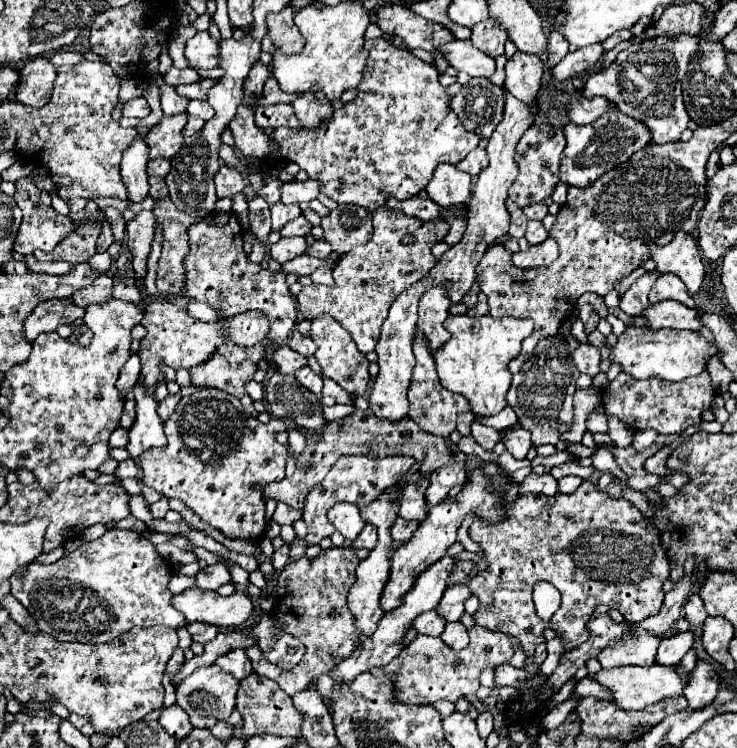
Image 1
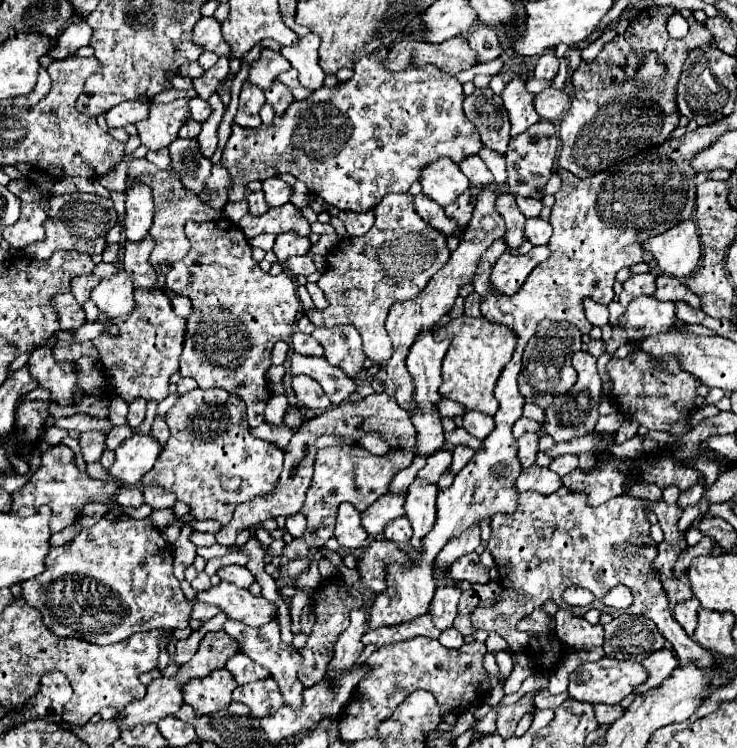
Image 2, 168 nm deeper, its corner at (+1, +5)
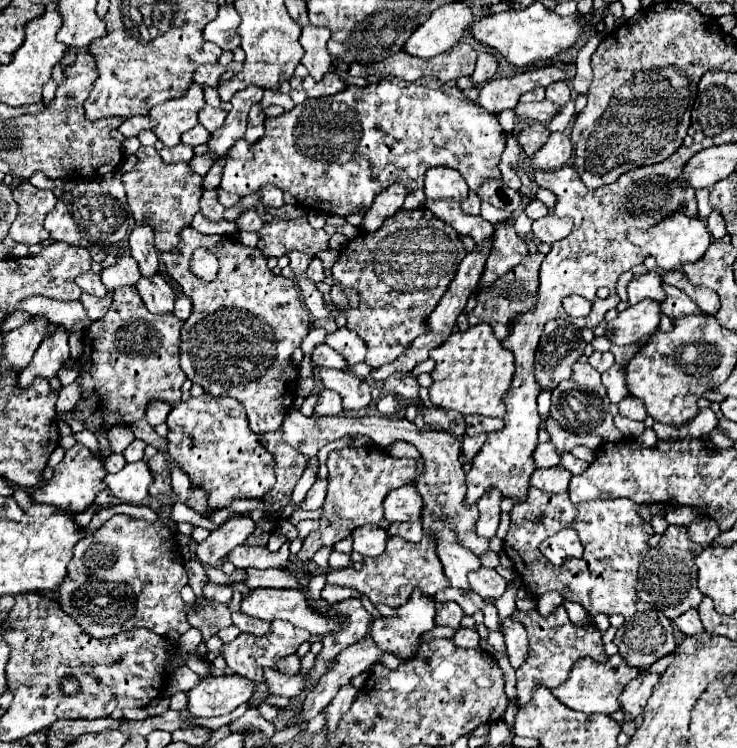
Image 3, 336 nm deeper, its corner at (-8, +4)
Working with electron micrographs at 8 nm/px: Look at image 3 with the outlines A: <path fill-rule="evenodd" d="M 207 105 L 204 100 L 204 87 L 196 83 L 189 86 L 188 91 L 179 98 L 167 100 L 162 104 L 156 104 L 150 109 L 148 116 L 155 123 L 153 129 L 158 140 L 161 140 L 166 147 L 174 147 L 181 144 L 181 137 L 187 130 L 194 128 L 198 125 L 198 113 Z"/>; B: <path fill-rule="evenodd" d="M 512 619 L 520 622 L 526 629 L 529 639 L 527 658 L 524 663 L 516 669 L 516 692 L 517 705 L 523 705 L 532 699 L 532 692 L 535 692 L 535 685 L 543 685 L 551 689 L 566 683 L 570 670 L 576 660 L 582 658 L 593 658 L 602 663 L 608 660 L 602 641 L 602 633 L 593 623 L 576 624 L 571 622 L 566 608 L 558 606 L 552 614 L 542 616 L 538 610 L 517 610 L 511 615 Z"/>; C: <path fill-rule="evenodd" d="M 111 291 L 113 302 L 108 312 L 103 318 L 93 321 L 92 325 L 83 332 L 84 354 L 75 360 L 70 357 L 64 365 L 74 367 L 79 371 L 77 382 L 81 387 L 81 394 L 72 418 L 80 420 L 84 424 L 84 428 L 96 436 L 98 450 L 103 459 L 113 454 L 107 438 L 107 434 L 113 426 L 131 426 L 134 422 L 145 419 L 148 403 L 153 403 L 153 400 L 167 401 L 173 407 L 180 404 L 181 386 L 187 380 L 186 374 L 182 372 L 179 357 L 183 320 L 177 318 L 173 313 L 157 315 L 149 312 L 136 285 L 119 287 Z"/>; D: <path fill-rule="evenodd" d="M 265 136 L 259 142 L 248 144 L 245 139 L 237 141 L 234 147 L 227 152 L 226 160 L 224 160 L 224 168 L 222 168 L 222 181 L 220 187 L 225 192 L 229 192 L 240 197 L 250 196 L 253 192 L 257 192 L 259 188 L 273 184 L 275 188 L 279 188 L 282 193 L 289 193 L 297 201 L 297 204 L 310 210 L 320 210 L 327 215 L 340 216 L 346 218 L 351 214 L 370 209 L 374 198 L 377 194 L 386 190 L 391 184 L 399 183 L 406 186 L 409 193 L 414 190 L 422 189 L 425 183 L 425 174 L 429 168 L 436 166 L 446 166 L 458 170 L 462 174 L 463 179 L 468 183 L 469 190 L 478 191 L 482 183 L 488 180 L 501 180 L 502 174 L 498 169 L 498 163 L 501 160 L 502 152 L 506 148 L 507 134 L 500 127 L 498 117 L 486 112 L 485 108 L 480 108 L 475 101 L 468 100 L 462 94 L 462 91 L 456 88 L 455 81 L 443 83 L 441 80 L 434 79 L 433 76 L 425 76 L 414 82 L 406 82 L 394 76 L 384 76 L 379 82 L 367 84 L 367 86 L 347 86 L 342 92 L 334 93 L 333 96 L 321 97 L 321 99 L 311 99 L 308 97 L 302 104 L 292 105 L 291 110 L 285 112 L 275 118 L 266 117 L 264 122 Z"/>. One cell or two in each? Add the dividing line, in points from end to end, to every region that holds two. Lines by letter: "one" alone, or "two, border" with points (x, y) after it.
A: one
B: one
C: one
D: one

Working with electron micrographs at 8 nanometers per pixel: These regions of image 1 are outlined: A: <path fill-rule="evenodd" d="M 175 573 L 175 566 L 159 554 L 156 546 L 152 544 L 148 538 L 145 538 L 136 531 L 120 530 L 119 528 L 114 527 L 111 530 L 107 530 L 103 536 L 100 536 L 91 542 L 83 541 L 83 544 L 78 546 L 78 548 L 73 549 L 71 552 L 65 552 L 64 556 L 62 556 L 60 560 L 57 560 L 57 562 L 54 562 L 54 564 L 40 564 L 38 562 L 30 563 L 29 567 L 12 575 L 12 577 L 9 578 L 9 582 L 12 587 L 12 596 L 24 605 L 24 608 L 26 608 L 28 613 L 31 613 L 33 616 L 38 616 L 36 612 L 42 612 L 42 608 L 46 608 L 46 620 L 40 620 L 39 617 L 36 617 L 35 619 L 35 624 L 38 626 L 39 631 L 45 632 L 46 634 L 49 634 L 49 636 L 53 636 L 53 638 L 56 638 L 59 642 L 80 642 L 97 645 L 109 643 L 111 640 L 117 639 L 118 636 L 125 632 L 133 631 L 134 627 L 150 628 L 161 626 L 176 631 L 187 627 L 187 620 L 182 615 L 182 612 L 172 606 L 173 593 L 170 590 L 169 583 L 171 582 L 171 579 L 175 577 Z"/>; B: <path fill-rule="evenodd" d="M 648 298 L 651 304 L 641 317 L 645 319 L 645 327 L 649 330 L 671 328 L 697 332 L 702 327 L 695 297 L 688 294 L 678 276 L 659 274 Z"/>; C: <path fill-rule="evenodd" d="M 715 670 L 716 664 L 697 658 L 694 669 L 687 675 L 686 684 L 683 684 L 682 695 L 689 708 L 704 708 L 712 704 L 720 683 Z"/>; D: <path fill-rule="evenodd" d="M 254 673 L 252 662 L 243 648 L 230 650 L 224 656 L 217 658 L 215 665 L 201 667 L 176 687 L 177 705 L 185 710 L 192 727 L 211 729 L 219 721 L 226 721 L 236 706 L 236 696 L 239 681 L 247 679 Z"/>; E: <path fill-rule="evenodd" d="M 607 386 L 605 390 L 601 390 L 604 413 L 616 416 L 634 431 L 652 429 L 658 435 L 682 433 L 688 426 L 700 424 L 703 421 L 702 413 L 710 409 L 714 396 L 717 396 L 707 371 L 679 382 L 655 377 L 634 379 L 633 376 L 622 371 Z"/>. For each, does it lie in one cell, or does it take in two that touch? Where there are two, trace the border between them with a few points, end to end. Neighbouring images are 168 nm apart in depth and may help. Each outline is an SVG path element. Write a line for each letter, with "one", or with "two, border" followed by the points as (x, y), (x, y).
A: one
B: two, border (651, 303), (660, 302), (664, 299), (675, 299), (688, 307), (696, 309)
C: one
D: two, border (215, 665), (227, 672), (239, 680)
E: one

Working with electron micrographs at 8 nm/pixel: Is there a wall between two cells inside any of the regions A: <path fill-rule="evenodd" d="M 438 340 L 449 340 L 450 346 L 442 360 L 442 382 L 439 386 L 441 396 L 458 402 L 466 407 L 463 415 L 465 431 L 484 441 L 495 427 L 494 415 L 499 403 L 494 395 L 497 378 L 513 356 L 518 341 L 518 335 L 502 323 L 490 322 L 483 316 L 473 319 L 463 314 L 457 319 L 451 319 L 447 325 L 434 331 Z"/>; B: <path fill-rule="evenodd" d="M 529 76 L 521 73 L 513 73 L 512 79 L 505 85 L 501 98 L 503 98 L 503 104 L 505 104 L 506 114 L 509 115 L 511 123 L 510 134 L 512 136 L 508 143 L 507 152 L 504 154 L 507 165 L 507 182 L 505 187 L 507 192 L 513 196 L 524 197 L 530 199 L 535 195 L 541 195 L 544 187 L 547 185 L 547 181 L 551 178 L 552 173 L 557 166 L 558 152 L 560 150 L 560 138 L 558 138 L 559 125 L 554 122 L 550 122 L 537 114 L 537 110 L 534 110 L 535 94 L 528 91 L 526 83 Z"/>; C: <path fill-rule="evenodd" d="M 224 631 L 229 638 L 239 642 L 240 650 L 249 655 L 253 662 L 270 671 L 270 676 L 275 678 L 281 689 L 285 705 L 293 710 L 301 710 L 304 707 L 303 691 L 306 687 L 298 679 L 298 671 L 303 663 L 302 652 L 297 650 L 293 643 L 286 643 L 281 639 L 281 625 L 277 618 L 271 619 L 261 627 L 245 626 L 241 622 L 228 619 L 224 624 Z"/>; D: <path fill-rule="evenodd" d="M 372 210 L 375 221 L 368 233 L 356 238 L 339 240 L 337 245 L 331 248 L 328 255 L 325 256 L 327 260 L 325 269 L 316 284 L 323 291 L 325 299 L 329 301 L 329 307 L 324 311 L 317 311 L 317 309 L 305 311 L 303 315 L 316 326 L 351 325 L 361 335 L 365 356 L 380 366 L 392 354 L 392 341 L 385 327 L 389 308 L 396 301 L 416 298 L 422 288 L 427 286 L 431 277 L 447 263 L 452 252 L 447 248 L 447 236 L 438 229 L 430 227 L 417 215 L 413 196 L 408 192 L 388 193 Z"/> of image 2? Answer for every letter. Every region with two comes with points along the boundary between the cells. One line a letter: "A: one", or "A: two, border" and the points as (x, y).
A: two, border (466, 410), (477, 410), (493, 416)
B: two, border (540, 120), (537, 120), (526, 130), (512, 137)
C: one
D: one

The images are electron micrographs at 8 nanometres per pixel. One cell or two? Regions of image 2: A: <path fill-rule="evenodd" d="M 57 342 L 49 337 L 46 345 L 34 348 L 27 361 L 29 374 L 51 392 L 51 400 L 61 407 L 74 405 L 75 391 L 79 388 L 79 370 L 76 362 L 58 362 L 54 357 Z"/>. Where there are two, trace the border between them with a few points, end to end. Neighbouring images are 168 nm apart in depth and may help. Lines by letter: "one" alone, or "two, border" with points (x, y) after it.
A: one

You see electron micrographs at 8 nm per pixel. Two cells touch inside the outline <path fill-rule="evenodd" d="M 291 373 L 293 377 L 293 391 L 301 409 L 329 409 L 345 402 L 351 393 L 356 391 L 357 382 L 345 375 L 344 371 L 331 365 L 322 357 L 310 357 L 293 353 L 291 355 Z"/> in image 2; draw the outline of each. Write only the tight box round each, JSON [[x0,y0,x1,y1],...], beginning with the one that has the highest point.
[[291,353,357,406],[293,374,332,409]]

